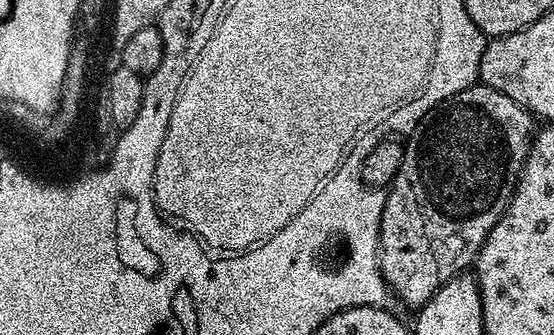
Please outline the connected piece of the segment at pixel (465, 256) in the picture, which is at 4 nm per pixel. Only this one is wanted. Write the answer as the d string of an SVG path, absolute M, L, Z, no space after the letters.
M477 83L466 87L466 91L458 91L458 95L446 99L441 105L430 110L416 124L416 128L407 134L408 146L404 149L404 158L401 159L400 166L396 169L396 178L393 179L392 186L387 186L380 220L380 270L384 276L384 282L388 284L389 290L395 296L397 293L406 304L413 305L413 307L425 305L447 281L461 276L467 270L464 268L467 265L469 268L475 262L476 254L480 252L486 235L490 235L494 223L498 223L498 219L507 211L508 200L512 198L512 192L516 189L516 181L524 170L524 161L528 158L528 149L534 140L532 121L534 122L533 114L518 103L514 103L510 95L502 95L502 91L494 91L494 87Z

